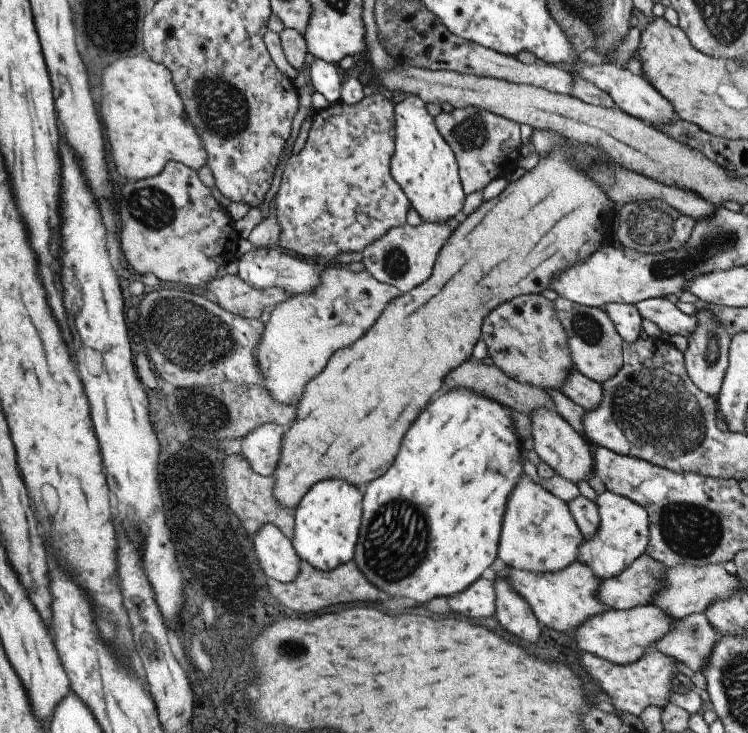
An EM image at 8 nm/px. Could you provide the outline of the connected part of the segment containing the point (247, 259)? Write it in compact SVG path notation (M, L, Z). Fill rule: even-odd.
M253 248L241 258L236 259L238 260L237 275L246 284L258 290L278 287L288 292L288 294L296 296L298 294L308 294L314 288L318 288L318 284L320 284L321 268L317 265L308 264L305 258L300 260L300 258L296 258L292 254L286 254L286 252L278 250L278 248Z

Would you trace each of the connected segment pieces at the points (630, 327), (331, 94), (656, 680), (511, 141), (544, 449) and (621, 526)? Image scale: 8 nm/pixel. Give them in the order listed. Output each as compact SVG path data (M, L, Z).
M612 303L606 304L603 309L624 341L631 343L640 338L643 318L634 304Z
M314 58L310 66L311 84L329 103L341 98L342 70L339 66Z
M656 650L646 652L634 664L614 664L610 660L604 660L600 656L584 652L580 655L580 662L582 662L584 670L594 679L594 687L606 693L606 696L612 700L612 706L618 712L634 714L638 717L648 706L657 706L663 709L667 704L670 704L672 687L682 679L677 668L680 662L672 656L666 656L663 652Z
M454 107L452 112L442 111L434 117L436 128L454 151L464 194L469 195L486 188L496 178L507 179L518 167L521 158L521 125L478 107Z
M548 408L534 410L530 420L534 450L541 460L548 464L555 474L559 474L569 482L577 484L580 481L588 481L594 472L593 445L578 434L558 412L552 412Z
M608 490L598 496L597 508L600 516L598 534L580 544L577 561L590 566L596 578L603 581L622 574L634 560L645 554L650 540L650 524L643 506Z

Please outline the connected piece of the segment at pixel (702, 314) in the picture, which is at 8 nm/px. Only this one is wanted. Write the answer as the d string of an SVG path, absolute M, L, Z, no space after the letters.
M700 310L700 312L695 314L695 317L697 322L696 328L687 337L689 340L688 348L683 352L684 366L686 366L686 372L688 372L690 380L702 392L706 392L706 394L710 394L710 396L715 398L720 392L726 368L729 365L729 350L732 336L726 332L726 328L718 320L714 320L710 310Z

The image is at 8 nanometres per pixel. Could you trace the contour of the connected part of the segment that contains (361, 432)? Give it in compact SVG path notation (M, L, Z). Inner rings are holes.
M569 143L566 146L562 146L562 148L554 148L552 152L546 152L546 158L540 158L536 167L530 171L526 171L518 180L508 182L504 191L497 197L484 201L472 214L460 220L458 226L456 226L456 230L452 232L450 238L446 240L446 244L440 249L430 280L426 280L422 286L410 290L408 294L399 296L396 300L391 300L384 309L384 312L382 312L382 316L378 318L378 322L374 324L374 328L369 328L370 332L366 331L365 335L356 344L352 344L350 348L341 348L332 355L332 358L328 361L328 366L306 384L304 396L302 396L302 400L298 404L296 420L294 420L292 426L289 426L290 430L285 430L284 436L282 436L280 462L278 462L278 468L276 468L276 472L273 474L274 478L276 478L276 482L274 482L274 498L280 502L282 508L295 509L300 504L302 496L310 488L313 488L316 482L326 480L326 478L344 480L350 486L362 488L362 492L364 492L364 486L368 482L376 480L378 476L382 476L386 472L386 468L390 468L390 464L392 464L392 460L394 460L394 456L396 456L396 452L400 448L400 442L402 442L406 430L410 428L410 424L414 422L414 418L418 416L418 412L426 406L426 402L430 400L430 396L442 386L444 376L450 370L454 370L456 366L460 366L462 362L473 358L474 346L481 339L480 326L482 326L482 320L487 317L487 314L492 312L493 308L512 300L514 297L541 293L546 289L550 289L550 280L556 274L560 274L562 270L566 270L566 268L570 268L570 266L574 266L578 262L586 262L588 258L592 258L592 254L598 248L604 248L604 246L613 244L614 226L612 224L614 222L614 209L617 205L606 196L606 192L600 188L600 184L596 184L580 168L580 166L590 166L590 164L600 164L600 162L608 164L608 162L612 162L612 158L608 154L604 154L602 150L586 144L578 143L575 145L574 143Z

